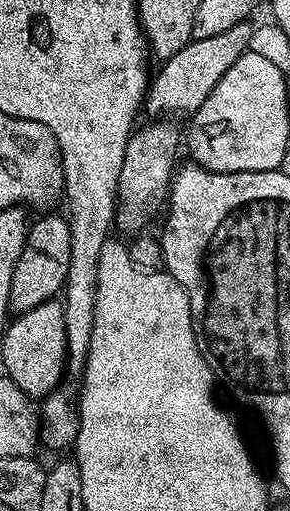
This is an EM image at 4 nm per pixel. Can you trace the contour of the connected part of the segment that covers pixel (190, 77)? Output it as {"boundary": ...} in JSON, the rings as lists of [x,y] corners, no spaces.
{"boundary":[[[244,21],[233,25],[233,29],[225,29],[225,33],[217,33],[217,37],[205,37],[204,39],[197,39],[192,41],[189,45],[185,45],[185,49],[181,49],[177,53],[173,53],[173,57],[162,60],[159,72],[154,72],[153,78],[150,80],[149,86],[147,88],[147,93],[145,96],[145,111],[151,114],[151,117],[159,117],[164,113],[171,113],[167,111],[187,111],[186,113],[194,113],[197,109],[201,109],[201,105],[205,105],[205,97],[209,97],[209,93],[213,93],[213,85],[217,85],[217,81],[221,81],[221,77],[225,77],[226,71],[229,70],[229,65],[233,65],[233,61],[240,59],[251,45],[251,33],[253,30],[252,24],[250,22]]]}

